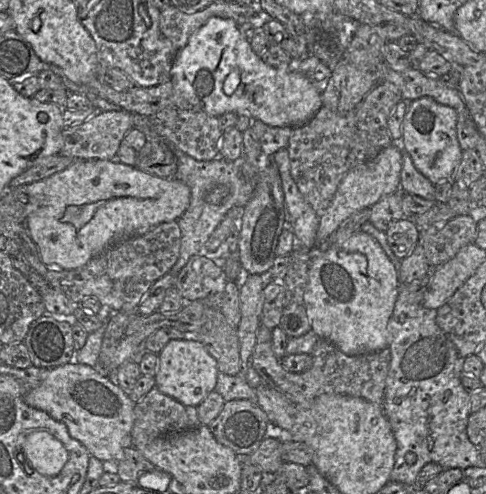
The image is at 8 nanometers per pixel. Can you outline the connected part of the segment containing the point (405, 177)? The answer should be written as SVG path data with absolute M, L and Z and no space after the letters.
M402 138L393 140L393 144L403 150L403 165L400 175L401 191L427 200L435 200L434 184L415 168L410 155L404 151Z

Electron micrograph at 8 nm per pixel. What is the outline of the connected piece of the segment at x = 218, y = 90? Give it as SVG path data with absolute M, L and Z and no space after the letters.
M211 17L190 36L186 46L179 50L174 59L171 82L176 91L194 107L191 110L202 110L217 117L226 112L235 112L274 127L302 126L323 106L320 88L304 74L291 71L288 63L282 63L278 67L266 64L253 51L250 42L232 18Z

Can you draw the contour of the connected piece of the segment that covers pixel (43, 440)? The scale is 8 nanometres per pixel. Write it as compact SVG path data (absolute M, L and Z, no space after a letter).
M37 430L27 434L23 457L40 474L56 476L67 463L69 454L53 435L44 430Z

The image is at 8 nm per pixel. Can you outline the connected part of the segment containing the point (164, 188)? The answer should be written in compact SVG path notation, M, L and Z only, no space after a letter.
M116 159L76 160L63 171L37 182L18 186L15 191L21 191L28 197L27 207L28 212L31 212L31 214L25 220L24 225L39 250L41 261L45 265L58 266L64 270L80 268L88 263L94 256L104 252L112 245L128 238L143 235L161 223L177 221L189 207L191 199L191 190L184 182L176 178L160 178L150 175L135 166L123 164Z

